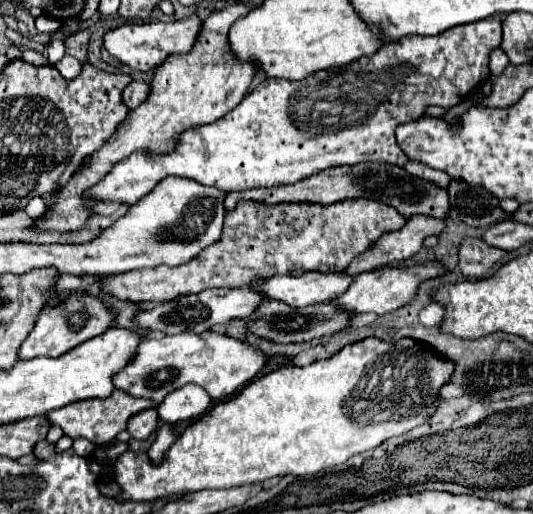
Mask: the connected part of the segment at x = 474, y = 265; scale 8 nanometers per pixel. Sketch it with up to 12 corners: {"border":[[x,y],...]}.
{"border":[[464,239],[460,271],[470,279],[484,277],[506,255],[482,239]]}

